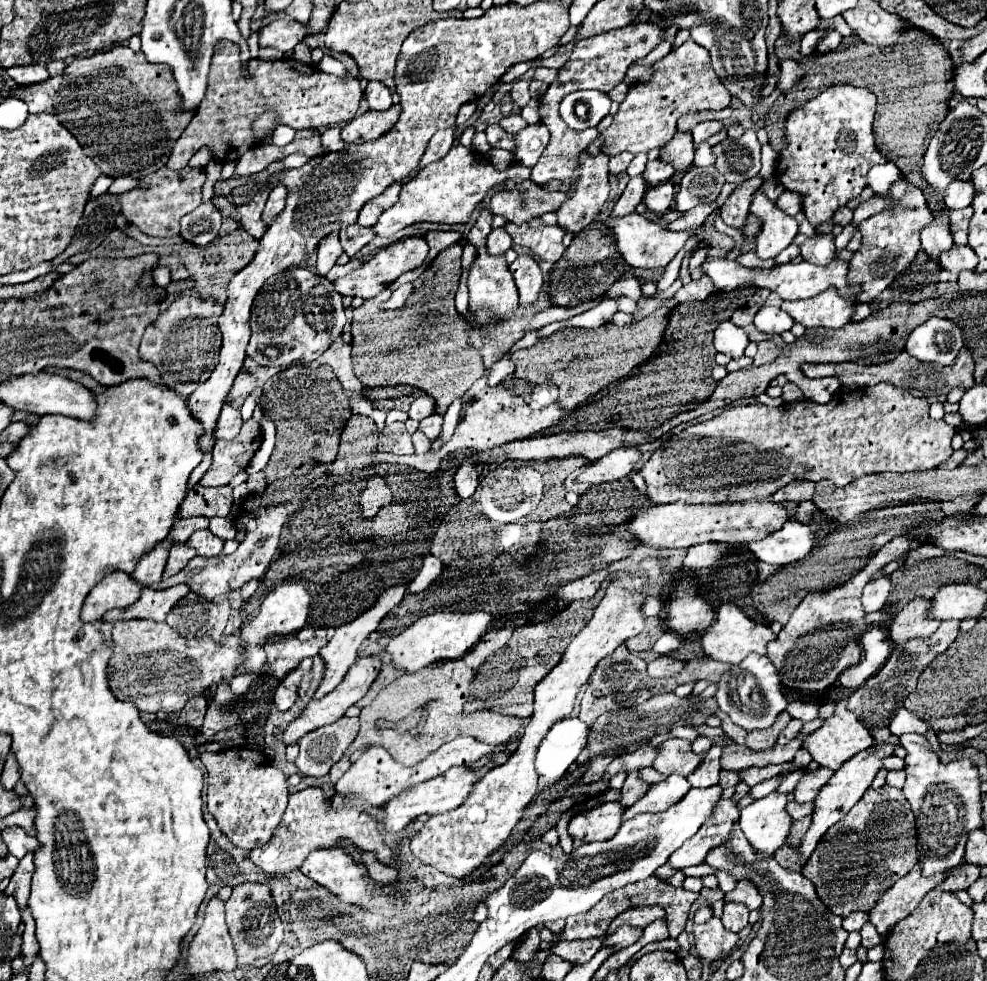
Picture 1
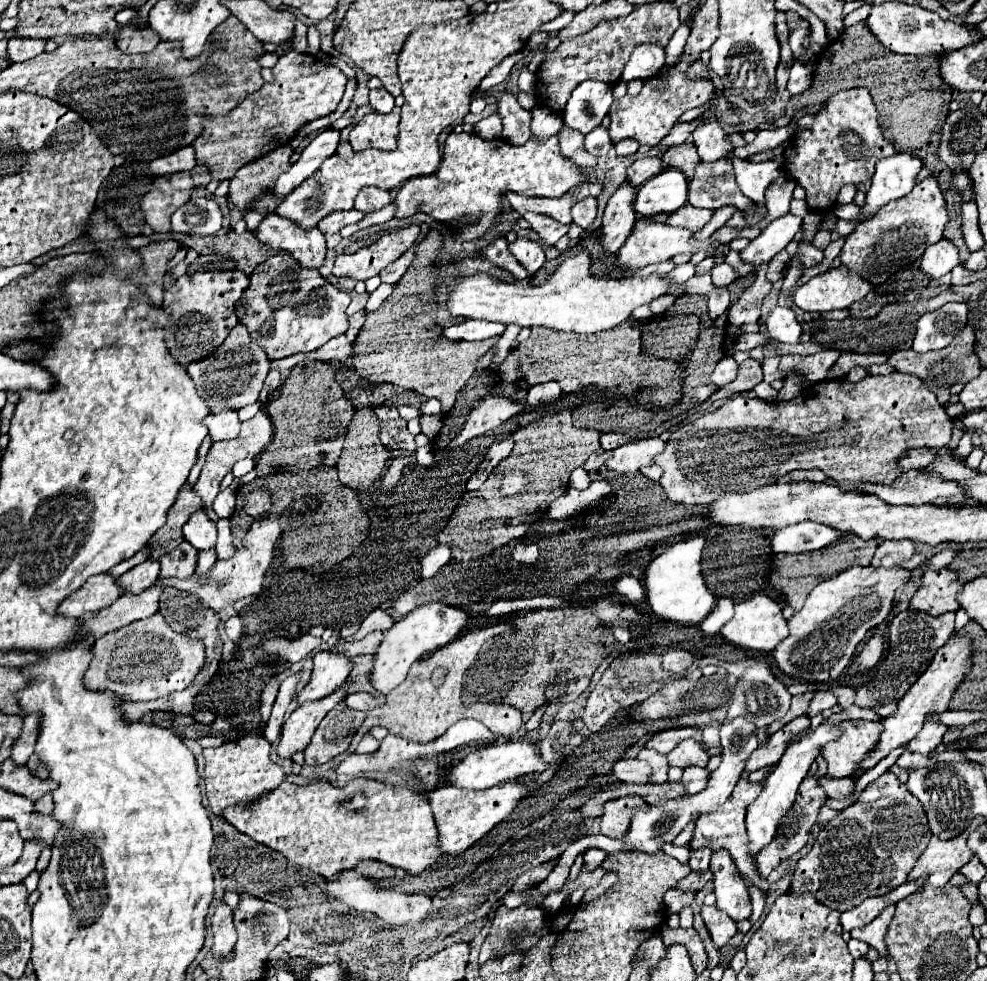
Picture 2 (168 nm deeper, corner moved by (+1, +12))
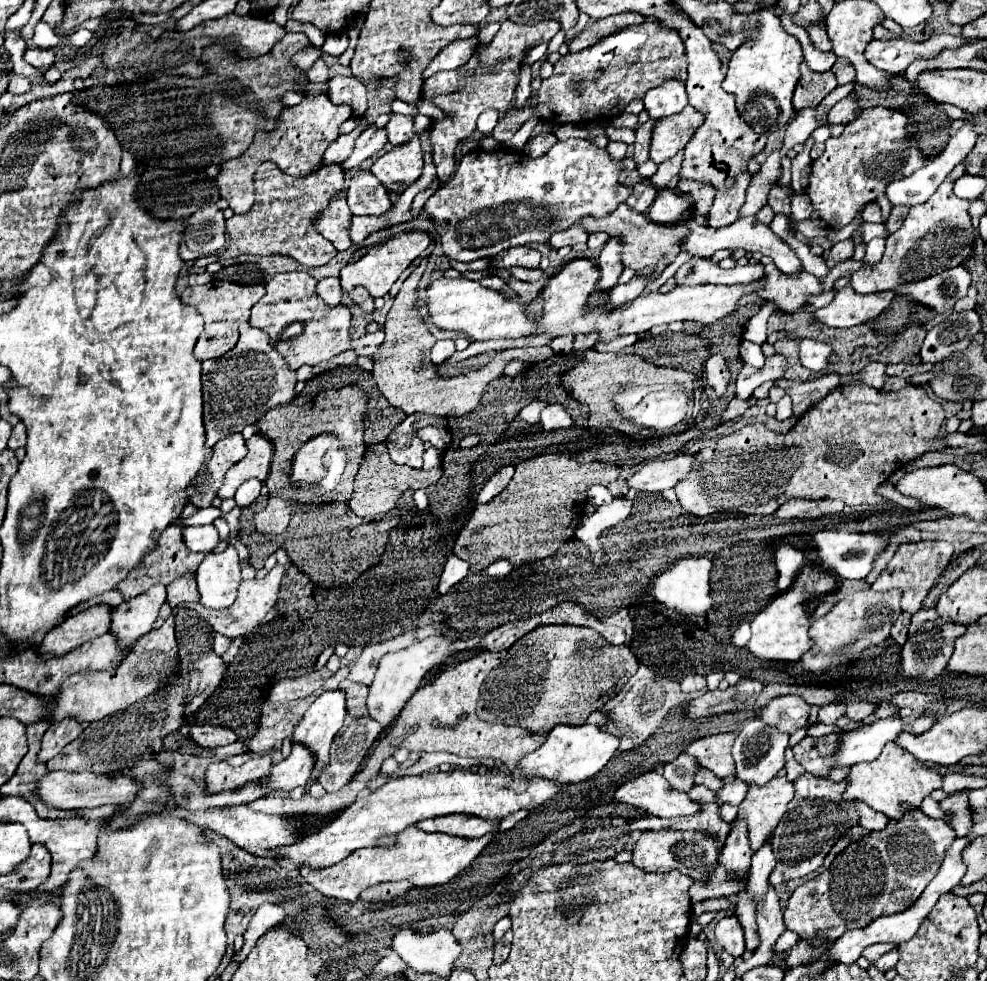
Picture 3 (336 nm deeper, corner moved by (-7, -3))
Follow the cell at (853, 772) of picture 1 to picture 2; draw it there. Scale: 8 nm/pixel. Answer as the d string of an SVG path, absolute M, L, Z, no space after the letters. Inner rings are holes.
M967 637L949 639L947 645L943 645L935 653L935 657L933 657L931 665L927 667L927 671L913 683L913 687L897 703L897 711L891 717L885 717L883 719L885 729L883 729L883 733L881 733L881 737L877 741L877 749L873 749L873 753L869 753L869 757L865 757L865 761L861 761L861 769L857 769L857 773L853 773L851 781L857 781L867 769L873 769L895 747L907 745L921 731L921 727L923 727L923 723L927 719L927 713L929 715L935 715L935 713L947 711L947 703L949 703L953 691L957 689L957 685L963 681L965 673L971 667L971 659L969 657L971 657L971 645L969 645L969 639Z

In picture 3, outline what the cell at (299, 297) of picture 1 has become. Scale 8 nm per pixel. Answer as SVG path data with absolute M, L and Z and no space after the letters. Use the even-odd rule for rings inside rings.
M285 272L277 274L273 280L265 284L267 294L253 306L249 324L267 332L275 342L277 352L285 356L289 368L297 370L303 364L315 366L325 362L349 348L353 348L359 356L373 356L375 350L383 344L383 332L367 334L359 340L349 338L351 310L347 306L331 308L317 296L317 280L307 272Z

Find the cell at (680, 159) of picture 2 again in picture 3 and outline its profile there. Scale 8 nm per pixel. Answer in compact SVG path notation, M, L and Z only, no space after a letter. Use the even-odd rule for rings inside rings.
M679 180L677 192L689 196L689 202L691 202L691 208L693 208L691 214L701 214L701 216L709 214L713 198L715 198L713 186L699 184L699 182L693 182L693 180Z

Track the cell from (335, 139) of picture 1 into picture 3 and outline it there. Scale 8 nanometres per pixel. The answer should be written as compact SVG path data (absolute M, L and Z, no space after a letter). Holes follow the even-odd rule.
M357 172L347 190L347 202L355 216L379 216L391 208L391 198L371 172Z

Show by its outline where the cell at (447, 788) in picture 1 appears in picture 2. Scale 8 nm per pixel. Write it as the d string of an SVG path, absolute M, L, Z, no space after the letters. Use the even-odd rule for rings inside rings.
M519 739L513 743L489 745L489 747L471 751L465 759L461 759L457 765L453 765L453 769L447 773L447 785L459 787L459 789L487 789L487 787L493 787L503 781L517 779L517 777L523 777L529 773L541 773L545 769L547 769L547 765L543 759L537 757L533 743Z

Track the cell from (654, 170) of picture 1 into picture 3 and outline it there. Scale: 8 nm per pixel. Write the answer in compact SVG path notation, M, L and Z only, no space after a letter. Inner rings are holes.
M641 182L633 188L633 194L631 198L625 202L629 208L633 208L635 212L641 212L641 214L647 214L649 212L649 206L653 204L653 200L657 198L657 188L651 186L649 182Z

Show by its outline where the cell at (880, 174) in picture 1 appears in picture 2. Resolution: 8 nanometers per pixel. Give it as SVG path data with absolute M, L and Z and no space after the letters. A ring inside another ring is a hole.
M895 153L893 157L879 159L875 165L873 185L867 191L865 205L861 207L861 215L855 223L871 219L885 203L905 197L915 187L915 177L921 167L921 159L907 153Z

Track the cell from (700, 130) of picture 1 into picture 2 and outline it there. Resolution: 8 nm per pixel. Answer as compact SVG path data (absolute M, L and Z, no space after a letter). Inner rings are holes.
M717 121L703 123L693 131L693 143L699 151L701 161L713 161L725 157L733 149L733 145L725 141L725 135L727 133L721 129Z

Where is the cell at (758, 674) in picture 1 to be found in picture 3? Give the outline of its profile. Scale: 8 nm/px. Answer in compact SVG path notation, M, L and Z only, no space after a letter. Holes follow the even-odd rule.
M777 696L759 714L759 718L771 726L779 726L781 732L793 734L809 724L811 706L799 696Z

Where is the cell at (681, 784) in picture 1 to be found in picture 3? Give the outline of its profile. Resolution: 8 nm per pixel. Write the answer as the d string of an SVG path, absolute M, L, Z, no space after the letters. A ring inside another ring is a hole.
M735 778L733 782L725 784L725 786L717 792L717 796L719 796L719 804L729 802L729 804L739 806L741 800L745 800L747 792L749 792L749 784L743 784L743 780L737 780L737 778Z

